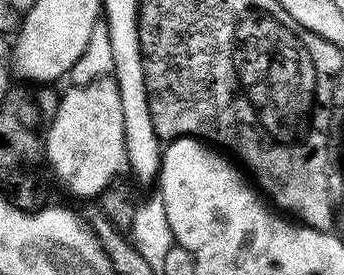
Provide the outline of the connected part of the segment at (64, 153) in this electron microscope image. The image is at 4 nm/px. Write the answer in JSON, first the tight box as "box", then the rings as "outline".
{"box":[44,78,126,198],"outline":[[[99,78],[93,80],[91,84],[74,84],[70,86],[70,89],[65,93],[61,93],[58,109],[54,115],[53,120],[50,121],[48,127],[44,132],[44,156],[50,164],[54,167],[54,176],[71,192],[74,196],[94,196],[94,198],[101,197],[102,191],[112,183],[114,179],[119,175],[118,172],[121,168],[124,168],[126,164],[126,139],[124,138],[124,110],[120,106],[120,94],[118,93],[117,87],[109,79]]]}

